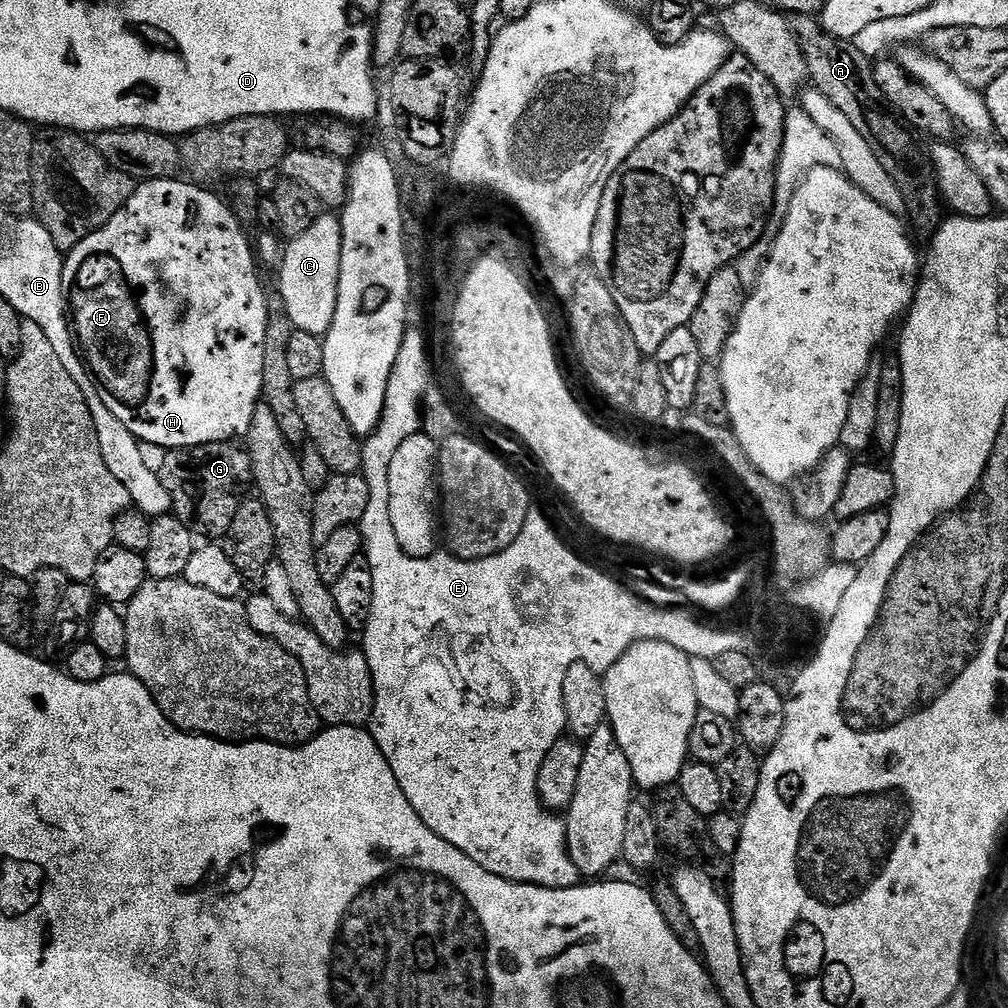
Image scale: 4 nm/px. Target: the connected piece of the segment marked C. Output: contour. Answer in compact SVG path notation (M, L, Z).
M321 214L314 222L314 226L306 230L306 234L298 234L287 241L278 265L278 272L280 272L278 291L285 300L286 313L289 314L289 320L295 331L314 334L321 338L328 335L330 326L334 322L334 310L338 302L338 278L341 266L342 226L335 215Z

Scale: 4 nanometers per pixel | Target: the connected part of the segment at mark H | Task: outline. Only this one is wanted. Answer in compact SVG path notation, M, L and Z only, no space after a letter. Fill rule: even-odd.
M180 179L145 180L137 183L136 192L124 203L122 210L118 210L118 214L114 214L114 218L110 218L110 222L106 222L106 226L102 226L94 234L90 234L85 240L78 242L78 246L74 246L71 252L64 256L64 280L67 284L72 284L72 275L76 272L76 268L80 268L80 260L84 260L84 256L88 256L92 252L116 252L116 256L120 256L120 264L124 264L124 272L128 272L132 284L136 284L136 288L140 288L140 300L147 313L147 321L150 322L154 382L148 404L140 411L139 418L134 422L134 431L138 440L150 442L154 446L162 446L165 450L197 448L203 444L217 444L220 440L232 442L237 438L247 437L256 405L262 400L263 346L266 341L267 324L266 288L260 285L260 276L256 273L258 260L254 255L250 236L248 240L247 234L244 233L247 231L236 219L231 207L212 193L215 191L195 182L189 182L187 179L184 179L185 181Z

